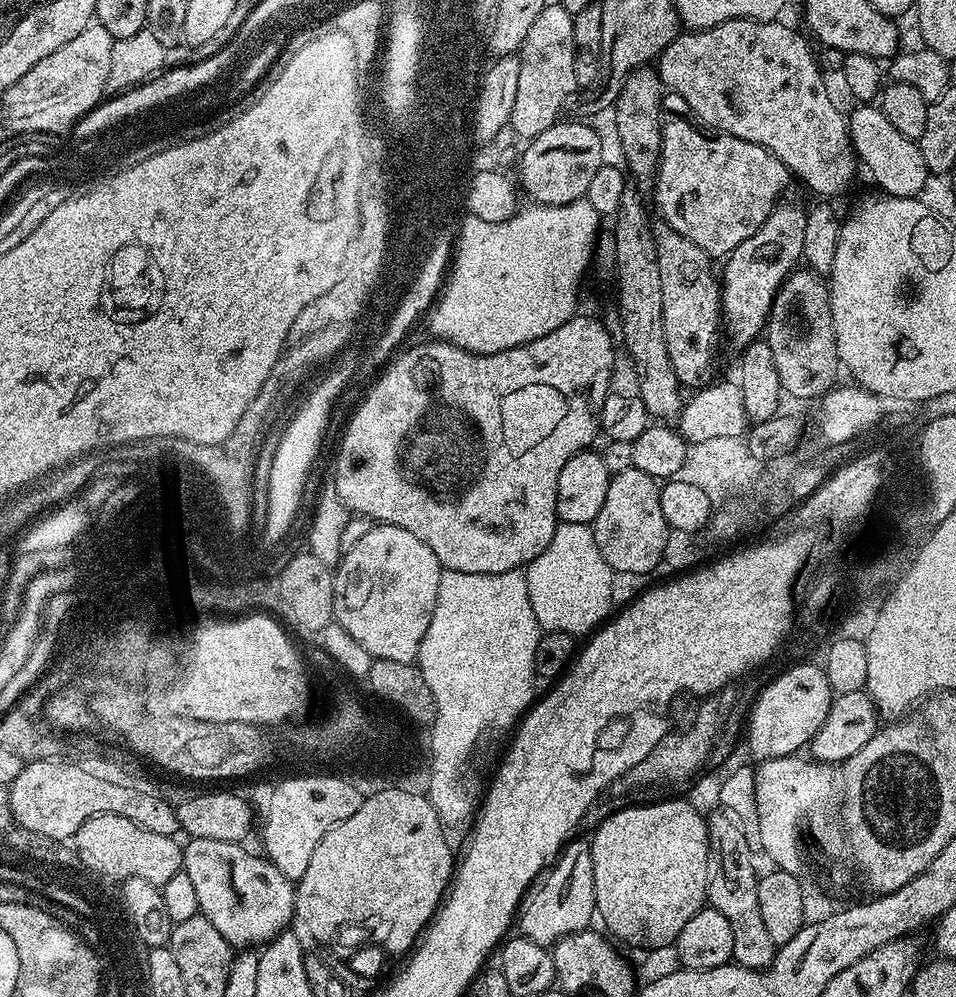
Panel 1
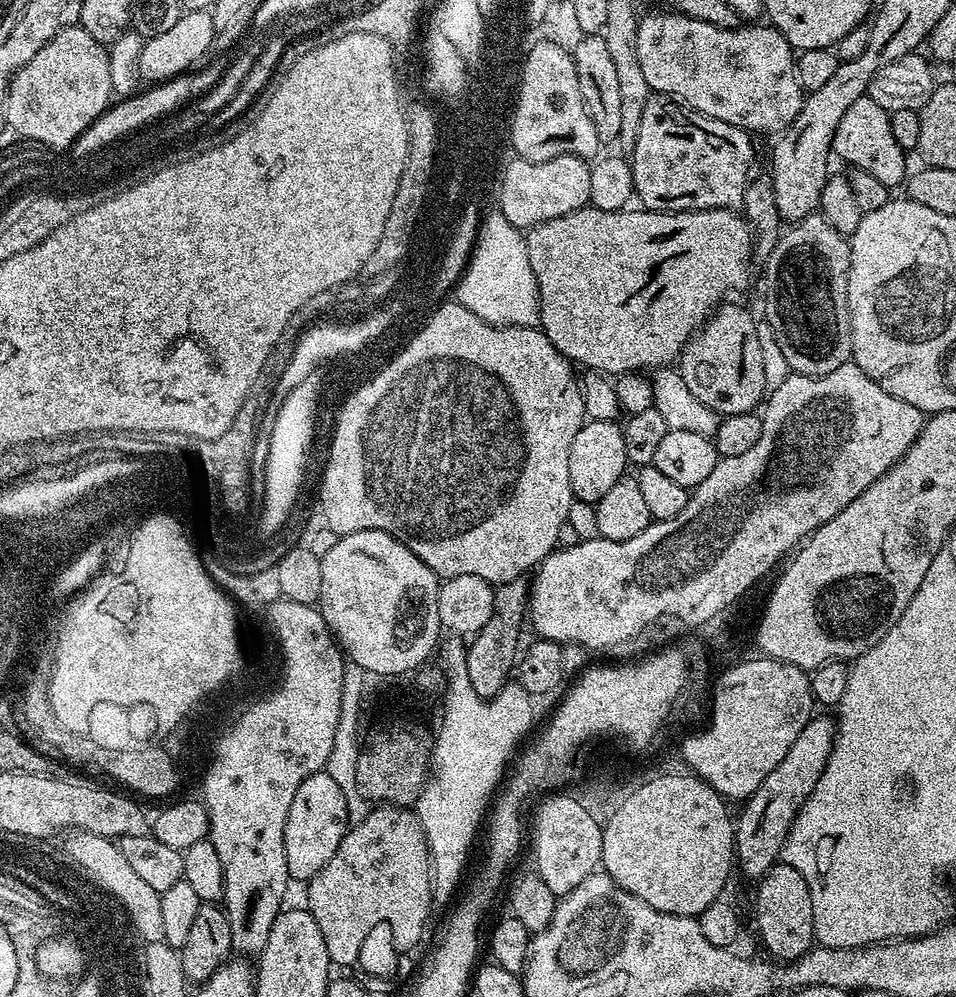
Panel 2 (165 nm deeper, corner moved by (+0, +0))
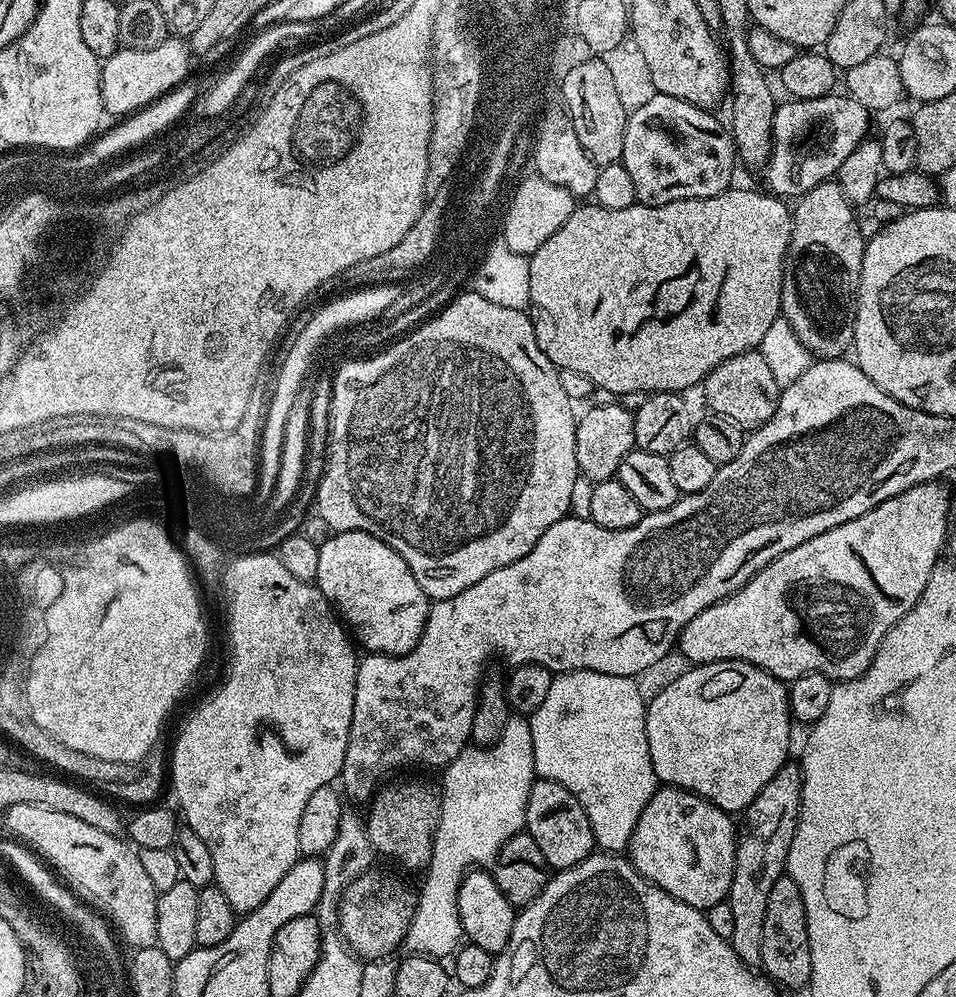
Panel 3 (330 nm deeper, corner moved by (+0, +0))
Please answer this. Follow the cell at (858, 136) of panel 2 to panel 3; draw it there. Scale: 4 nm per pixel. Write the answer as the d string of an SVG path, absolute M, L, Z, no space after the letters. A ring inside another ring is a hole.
M846 94L809 100L785 99L774 114L772 153L762 169L767 191L781 198L799 198L823 180L833 179L842 162L869 135L868 119L868 108Z

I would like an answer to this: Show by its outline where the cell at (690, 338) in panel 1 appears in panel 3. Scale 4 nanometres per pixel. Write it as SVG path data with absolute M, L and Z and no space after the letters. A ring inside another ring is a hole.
M763 351L743 352L734 358L724 360L702 381L704 396L713 413L725 416L739 428L755 430L769 420L780 401L781 381L770 370Z

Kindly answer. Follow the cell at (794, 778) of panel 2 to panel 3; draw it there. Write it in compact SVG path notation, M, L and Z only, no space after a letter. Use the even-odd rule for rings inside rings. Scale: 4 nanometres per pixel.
M799 763L783 764L778 770L778 774L774 774L774 778L770 778L770 782L766 782L766 786L762 786L762 790L758 790L758 798L754 798L754 802L750 802L750 806L742 813L744 825L741 823L738 828L734 878L728 891L726 903L734 914L734 934L730 943L740 961L749 966L756 966L760 963L762 922L766 922L766 898L770 898L770 890L774 890L774 882L778 882L778 878L785 875L788 866L790 842L794 842L794 830L798 826L798 818L800 817L803 781Z

